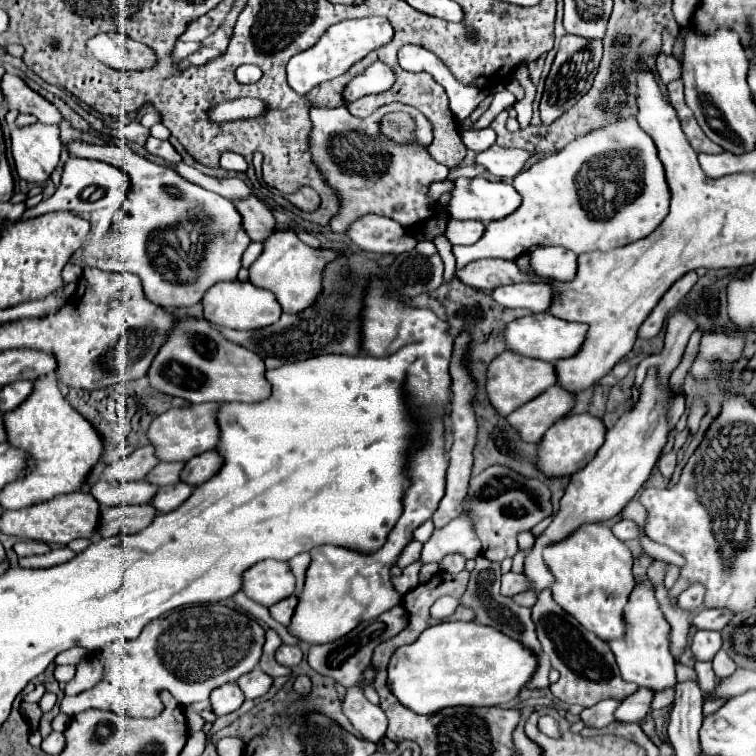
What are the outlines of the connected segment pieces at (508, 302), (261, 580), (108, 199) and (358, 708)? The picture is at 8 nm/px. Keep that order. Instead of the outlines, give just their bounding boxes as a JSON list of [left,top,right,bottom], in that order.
[[490,283,552,313],[242,559,294,607],[22,157,130,219],[342,687,386,743]]

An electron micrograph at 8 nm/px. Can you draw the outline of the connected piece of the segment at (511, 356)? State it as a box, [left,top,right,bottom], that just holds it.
[486,351,556,417]

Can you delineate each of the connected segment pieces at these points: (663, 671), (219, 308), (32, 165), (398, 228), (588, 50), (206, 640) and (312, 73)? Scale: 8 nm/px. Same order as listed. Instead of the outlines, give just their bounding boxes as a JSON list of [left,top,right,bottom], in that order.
[[608,585,676,693],[202,281,280,329],[10,123,60,183],[346,215,418,255],[540,33,602,125],[60,605,264,717],[286,17,394,95]]

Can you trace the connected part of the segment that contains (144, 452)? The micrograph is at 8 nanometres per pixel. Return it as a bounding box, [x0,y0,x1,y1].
[102,445,158,481]

